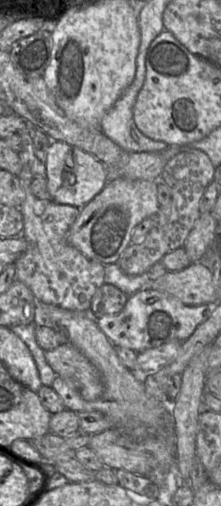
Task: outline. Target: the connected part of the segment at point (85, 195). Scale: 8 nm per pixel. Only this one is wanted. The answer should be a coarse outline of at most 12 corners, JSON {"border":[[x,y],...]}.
{"border":[[52,140],[51,200],[83,207],[107,184],[92,154]]}

